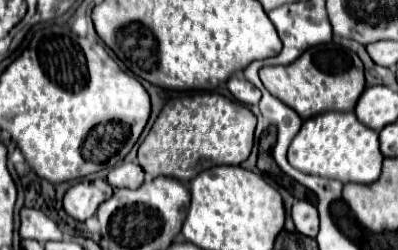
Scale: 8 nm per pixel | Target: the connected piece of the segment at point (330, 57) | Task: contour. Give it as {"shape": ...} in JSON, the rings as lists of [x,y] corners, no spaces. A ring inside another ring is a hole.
{"shape":[[[333,41],[307,49],[297,61],[289,65],[263,67],[259,71],[259,77],[265,89],[273,97],[295,109],[301,119],[309,119],[323,111],[353,111],[357,99],[365,89],[361,59],[351,49],[345,49]],[[335,63],[339,63],[341,67],[337,67]]]}

